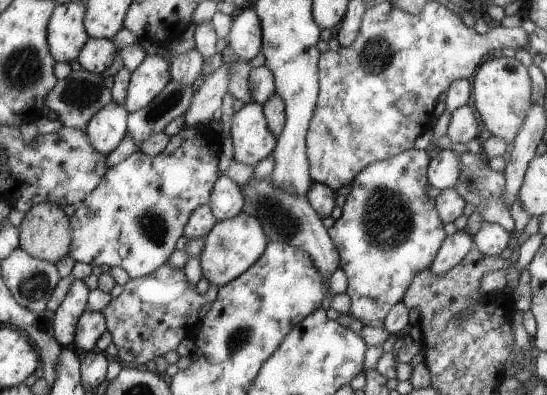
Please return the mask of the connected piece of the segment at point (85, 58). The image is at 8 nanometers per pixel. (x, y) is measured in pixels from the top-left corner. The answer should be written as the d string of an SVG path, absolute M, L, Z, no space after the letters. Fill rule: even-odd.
M89 37L77 60L83 69L93 74L101 75L113 64L117 52L117 47L112 40Z

